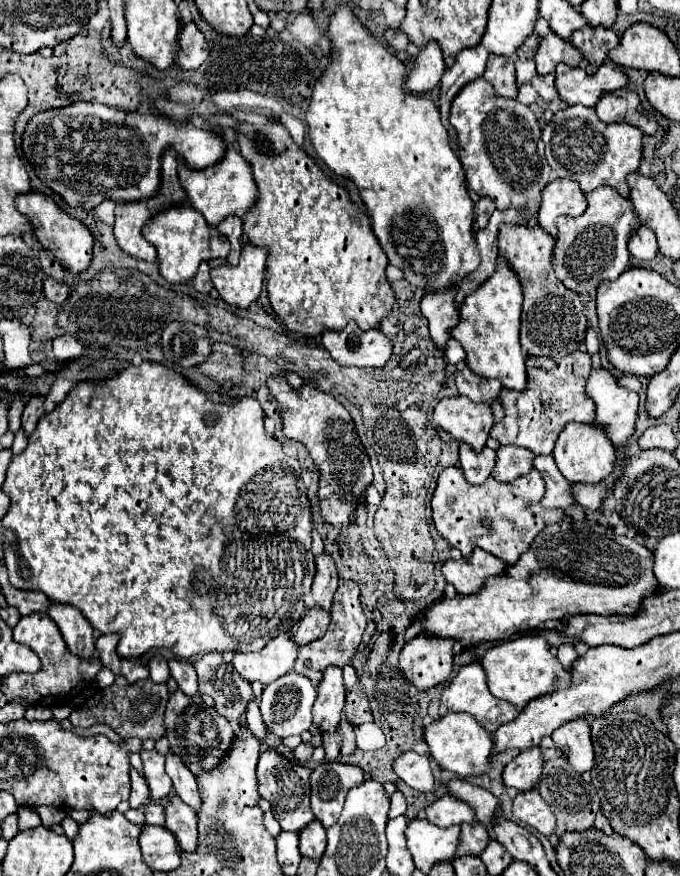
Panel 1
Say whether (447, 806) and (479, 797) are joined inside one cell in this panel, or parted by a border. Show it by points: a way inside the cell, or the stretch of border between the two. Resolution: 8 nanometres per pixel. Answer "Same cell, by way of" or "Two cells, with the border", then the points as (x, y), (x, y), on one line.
Two cells, with the border (450, 793), (473, 808), (480, 823)

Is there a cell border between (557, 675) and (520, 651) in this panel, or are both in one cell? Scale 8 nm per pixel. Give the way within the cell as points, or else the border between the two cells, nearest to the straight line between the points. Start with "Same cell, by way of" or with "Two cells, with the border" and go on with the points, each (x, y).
Same cell, by way of (539, 661)

